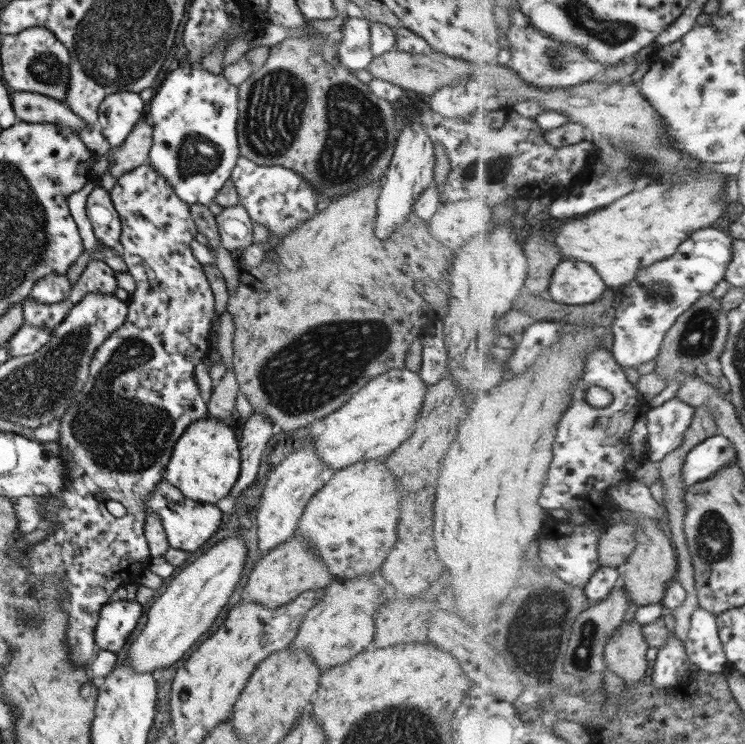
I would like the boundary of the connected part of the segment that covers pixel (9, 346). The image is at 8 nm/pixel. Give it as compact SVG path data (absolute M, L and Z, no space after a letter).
M21 324L10 336L9 342L3 348L8 350L11 357L25 356L39 350L41 346L45 346L49 342L52 330L48 328L37 328L29 324Z

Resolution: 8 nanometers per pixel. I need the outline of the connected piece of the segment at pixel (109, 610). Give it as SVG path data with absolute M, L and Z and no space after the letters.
M110 599L99 610L97 625L94 628L94 644L100 650L119 652L129 634L141 618L141 605L135 600Z

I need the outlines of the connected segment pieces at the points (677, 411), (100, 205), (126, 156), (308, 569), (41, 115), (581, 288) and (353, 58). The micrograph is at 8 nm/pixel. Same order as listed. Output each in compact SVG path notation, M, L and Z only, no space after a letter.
M674 396L648 411L649 460L656 463L684 443L689 427L693 424L695 407Z
M97 186L87 194L85 213L95 238L105 246L118 247L120 239L119 217L113 209L109 193L103 187Z
M142 116L133 126L131 132L121 146L111 147L106 153L106 174L112 178L147 163L147 153L151 147L152 126L146 116Z
M291 536L281 545L275 545L273 550L269 550L255 563L255 567L249 574L245 592L243 592L247 598L243 598L243 601L251 600L271 610L287 604L305 591L315 591L325 587L330 579L333 578L317 560L317 556L309 550L309 546L303 544L301 539Z
M9 90L9 104L14 115L23 122L50 123L69 129L83 129L83 120L62 102L33 92Z
M562 259L550 282L548 297L557 304L586 305L597 302L607 286L589 262Z
M346 17L340 27L340 41L334 52L341 66L351 71L367 70L371 62L369 22Z

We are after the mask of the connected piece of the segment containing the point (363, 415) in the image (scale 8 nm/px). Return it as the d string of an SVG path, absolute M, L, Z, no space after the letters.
M406 368L389 369L371 378L349 400L325 416L321 434L314 437L315 454L334 472L359 461L385 458L414 431L426 384Z

